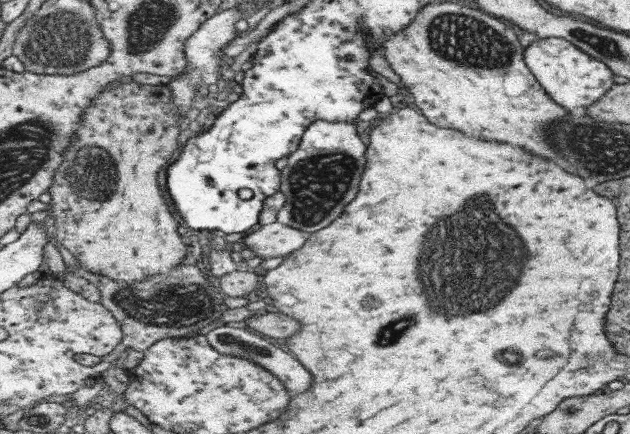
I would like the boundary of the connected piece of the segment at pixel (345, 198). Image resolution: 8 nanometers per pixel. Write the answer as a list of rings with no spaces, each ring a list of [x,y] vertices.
[[[317,120],[305,131],[300,147],[288,156],[288,163],[282,171],[281,192],[287,196],[286,206],[277,215],[277,221],[308,233],[327,228],[335,222],[345,208],[357,198],[361,176],[367,168],[368,144],[359,136],[359,128],[352,121],[331,122]]]

